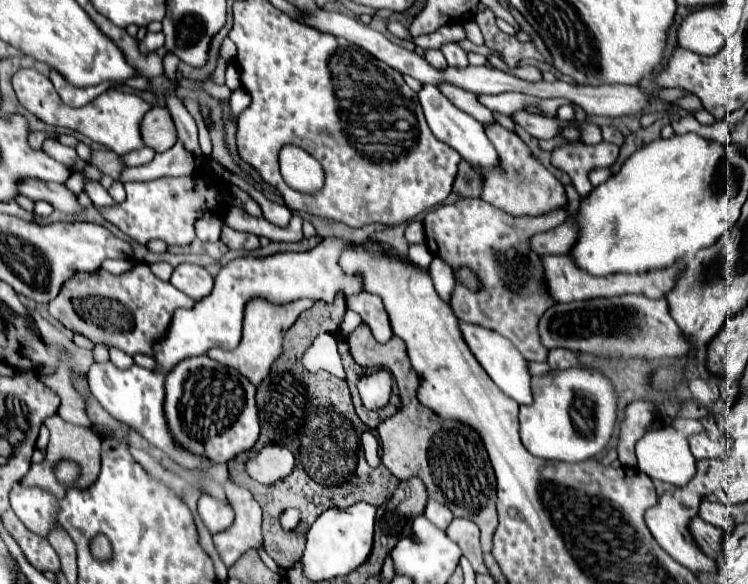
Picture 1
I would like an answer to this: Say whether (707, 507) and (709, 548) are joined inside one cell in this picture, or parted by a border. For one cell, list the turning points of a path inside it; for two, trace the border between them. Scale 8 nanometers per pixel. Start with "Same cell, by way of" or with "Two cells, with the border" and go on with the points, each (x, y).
Two cells, with the border (698, 516), (703, 521), (706, 521), (707, 523), (714, 525), (715, 527), (721, 528), (726, 534)

